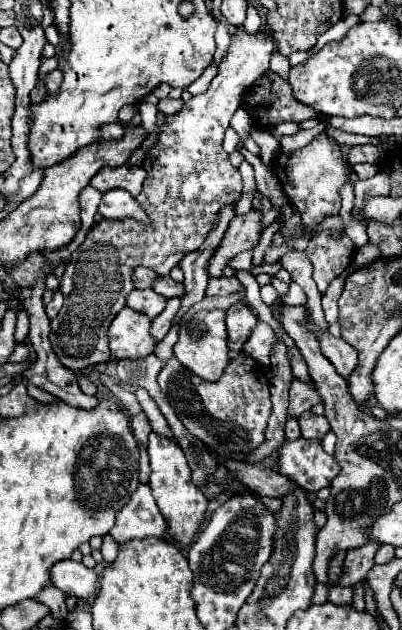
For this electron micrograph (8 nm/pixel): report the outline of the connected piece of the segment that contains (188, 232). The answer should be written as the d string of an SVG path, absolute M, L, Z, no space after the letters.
M240 29L240 33L232 37L230 51L222 59L218 67L218 75L210 83L208 91L186 101L178 113L166 115L166 125L160 129L156 147L152 147L146 153L142 167L146 169L148 177L144 181L144 189L136 195L136 201L144 207L150 219L150 225L144 227L142 223L136 223L132 219L124 219L124 221L102 219L90 229L84 243L72 253L72 261L68 263L60 281L64 305L56 315L56 319L50 321L50 333L48 333L52 349L58 361L66 369L84 371L96 363L104 363L110 359L106 331L110 327L110 321L118 315L118 311L126 307L126 295L132 291L132 269L136 265L150 267L158 275L168 275L170 269L176 267L184 255L200 249L206 235L216 223L216 215L220 213L220 207L228 203L236 203L240 199L242 179L238 169L232 167L228 153L222 149L222 141L230 125L230 119L242 101L244 91L248 91L248 87L252 87L256 79L262 77L264 71L268 71L272 51L274 51L274 41L266 33L248 35Z

